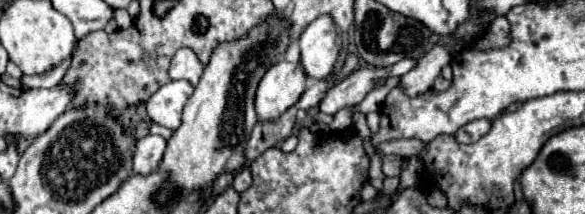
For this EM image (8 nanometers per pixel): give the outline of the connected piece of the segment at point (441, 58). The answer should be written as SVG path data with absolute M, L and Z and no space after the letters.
M434 45L418 63L412 71L408 71L406 75L400 77L398 87L404 91L404 95L408 97L418 97L422 93L426 93L428 89L432 89L434 79L440 75L440 69L444 65L448 65L452 59L450 51L446 47L438 47Z

